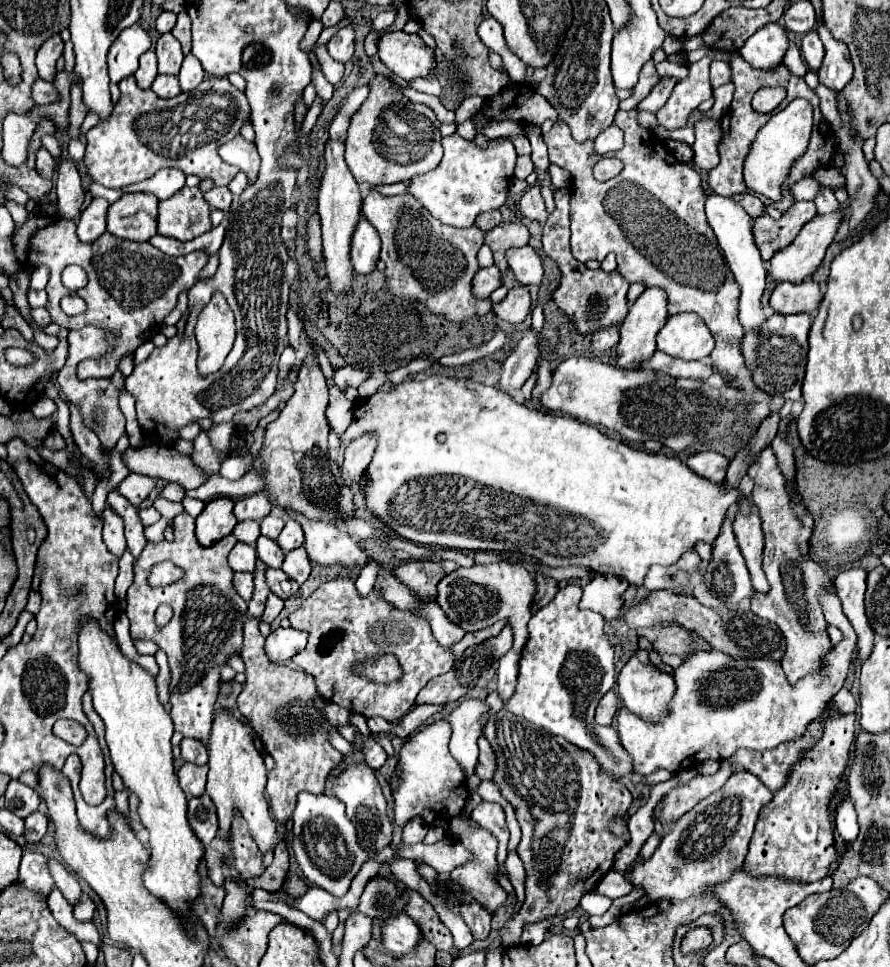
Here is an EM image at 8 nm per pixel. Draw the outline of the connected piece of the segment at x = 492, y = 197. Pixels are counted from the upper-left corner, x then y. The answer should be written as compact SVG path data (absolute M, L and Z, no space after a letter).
M458 134L442 138L444 158L434 172L410 180L410 194L416 196L442 224L468 228L476 216L490 210L500 210L506 202L508 188L514 180L516 150L512 142L494 142L490 150L480 150Z

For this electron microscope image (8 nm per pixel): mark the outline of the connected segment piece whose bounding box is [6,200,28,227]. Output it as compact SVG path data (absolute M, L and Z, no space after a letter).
M10 200L10 202L6 202L6 208L8 208L10 214L12 214L15 227L20 226L20 224L23 224L28 219L28 213L24 205L14 204L14 202Z

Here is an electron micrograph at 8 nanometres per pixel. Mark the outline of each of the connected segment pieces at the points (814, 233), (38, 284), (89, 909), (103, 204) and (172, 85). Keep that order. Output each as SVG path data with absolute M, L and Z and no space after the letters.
M840 210L834 212L834 214L828 214L828 216L816 216L812 218L804 228L802 232L798 234L798 238L788 244L786 248L778 250L770 260L768 260L768 276L774 280L774 282L792 282L792 284L800 284L804 282L808 276L812 276L816 272L816 268L820 266L822 258L824 258L824 252L826 248L830 246L838 226L842 222L842 216L840 216Z
M40 266L40 268L36 268L36 270L32 272L30 290L42 290L42 288L46 286L46 282L48 282L48 270L46 270L44 266Z
M82 894L82 900L74 906L74 916L78 918L78 920L90 920L92 918L92 914L94 914L94 902L90 900L90 896L86 896L86 894Z
M94 198L90 206L80 214L78 220L78 238L86 244L98 240L106 232L106 210L108 210L108 200L104 198Z
M158 74L154 84L152 84L152 90L156 92L158 98L174 98L180 94L180 86L178 86L178 78L176 76L164 76L164 74Z

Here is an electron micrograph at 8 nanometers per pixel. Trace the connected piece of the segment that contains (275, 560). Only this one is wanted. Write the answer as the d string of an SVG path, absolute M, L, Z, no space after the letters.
M260 536L258 542L256 542L256 552L258 552L258 558L266 566L270 566L270 568L280 568L282 566L284 550L278 546L276 540L270 540L266 536Z

